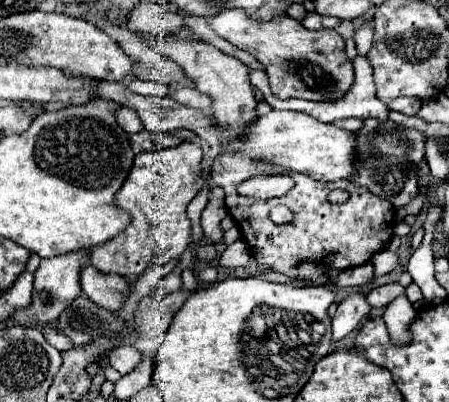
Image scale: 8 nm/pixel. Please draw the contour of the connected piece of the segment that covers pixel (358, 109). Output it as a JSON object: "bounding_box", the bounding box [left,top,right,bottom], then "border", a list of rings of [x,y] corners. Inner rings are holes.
{"bounding_box":[249,57,389,123],"border":[[[355,57],[355,59],[353,59],[353,65],[355,65],[354,81],[353,85],[349,87],[349,91],[347,91],[341,99],[337,99],[337,101],[321,101],[321,103],[319,103],[319,101],[305,101],[305,99],[285,99],[285,101],[281,101],[281,99],[277,99],[277,97],[269,91],[267,75],[265,75],[263,71],[259,71],[259,69],[251,69],[251,71],[249,71],[249,77],[251,77],[251,83],[253,83],[253,85],[265,95],[265,101],[267,101],[273,109],[293,109],[293,111],[303,111],[303,113],[307,113],[307,115],[311,115],[311,117],[315,117],[315,119],[319,119],[319,121],[325,121],[325,123],[331,123],[331,121],[335,121],[335,119],[350,117],[357,119],[367,119],[367,117],[387,119],[389,109],[387,109],[387,105],[385,105],[383,101],[379,101],[379,99],[375,97],[373,71],[371,71],[371,65],[367,65],[367,63],[369,63],[369,61],[363,59],[363,57]]]}

